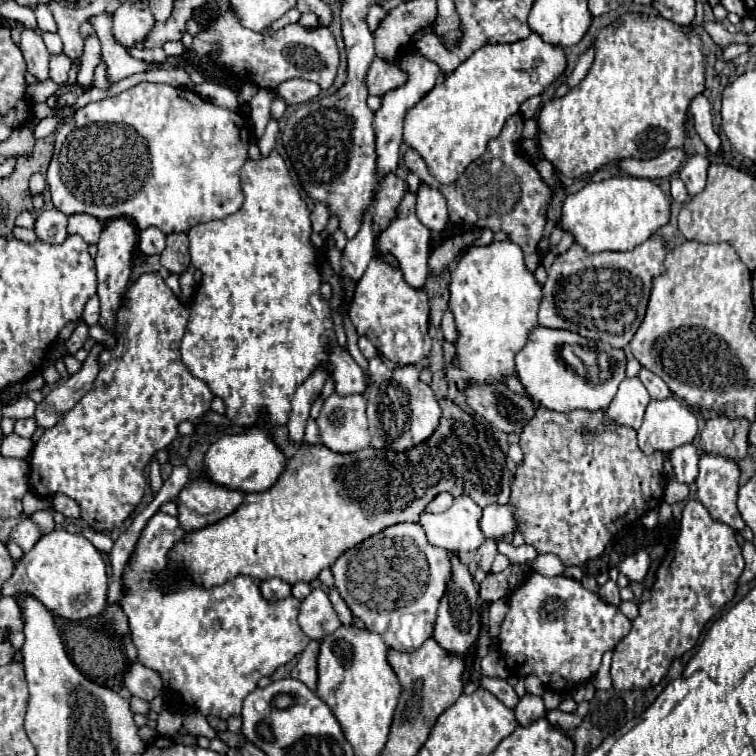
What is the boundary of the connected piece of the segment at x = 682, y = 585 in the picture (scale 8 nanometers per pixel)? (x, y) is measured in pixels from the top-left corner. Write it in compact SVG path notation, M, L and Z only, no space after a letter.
M687 500L683 508L679 538L673 548L673 556L669 560L663 560L663 564L659 566L657 580L651 588L651 598L639 606L639 616L633 620L633 628L629 636L625 636L613 650L613 662L611 662L613 688L631 690L631 688L647 688L657 684L669 670L671 660L681 656L685 650L691 650L697 644L697 638L705 628L705 624L717 612L721 612L721 608L733 598L737 588L737 578L741 576L743 566L745 564L743 564L741 548L735 540L735 530L731 530L729 526L717 520L711 520L709 512L701 506L699 500Z

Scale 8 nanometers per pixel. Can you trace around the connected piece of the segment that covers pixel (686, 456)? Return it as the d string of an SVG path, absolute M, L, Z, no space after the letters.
M683 444L671 452L671 466L675 472L677 482L693 484L697 480L697 462L699 462L699 452L695 444Z

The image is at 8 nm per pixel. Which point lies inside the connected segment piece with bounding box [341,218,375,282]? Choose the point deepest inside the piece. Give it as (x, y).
(359, 250)

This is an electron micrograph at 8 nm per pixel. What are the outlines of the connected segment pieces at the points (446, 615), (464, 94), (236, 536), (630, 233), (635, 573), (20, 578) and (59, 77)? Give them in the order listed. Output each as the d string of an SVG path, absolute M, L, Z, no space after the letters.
M453 554L453 578L449 582L449 590L445 592L441 606L439 606L439 614L437 614L437 624L435 624L435 632L433 638L437 640L437 644L447 650L449 654L455 654L457 658L465 658L467 650L471 648L471 644L477 640L479 636L479 628L481 628L481 614L477 608L477 598L479 598L479 586L473 582L473 576L469 574L469 570L459 562L459 558Z
M537 32L513 44L487 44L409 110L403 140L425 158L429 172L441 184L451 184L485 152L487 142L497 138L505 120L517 114L525 100L543 94L565 68L563 48L545 42Z
M441 398L439 406L443 414L437 430L425 442L413 446L407 452L365 448L355 454L335 454L323 444L301 444L271 490L261 494L247 494L241 508L237 508L231 516L197 532L189 532L185 540L181 540L169 554L173 568L185 570L189 578L201 582L207 588L225 584L237 574L251 576L253 580L277 576L287 584L311 582L345 550L353 548L365 538L399 522L417 524L427 504L441 492L449 492L453 498L467 494L481 508L489 504L507 504L511 478L505 466L505 454L501 452L491 430L487 430L481 422L477 422L447 398Z
M613 176L601 182L591 182L563 202L561 226L575 236L575 242L593 252L625 252L649 240L671 218L669 196L647 178Z
M639 550L637 554L625 558L619 564L619 572L625 574L631 582L641 582L647 574L647 568L649 568L649 556L645 550Z
M53 530L29 550L15 566L13 576L3 584L1 596L31 594L53 614L67 620L85 620L99 616L107 608L107 566L101 552L81 534Z
M59 54L59 56L51 56L51 64L49 64L49 76L55 84L63 86L67 82L67 72L69 72L69 66L73 62L65 56L65 54Z

